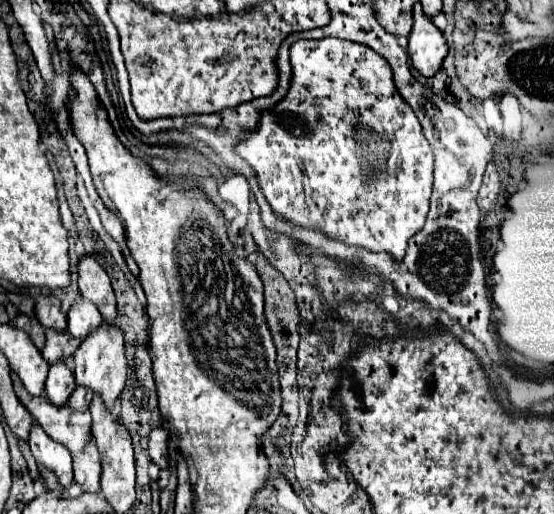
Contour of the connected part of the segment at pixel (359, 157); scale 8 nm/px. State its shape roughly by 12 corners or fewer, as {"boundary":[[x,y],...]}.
{"boundary":[[298,40],[236,146],[274,212],[404,258],[434,156],[372,48]]}

